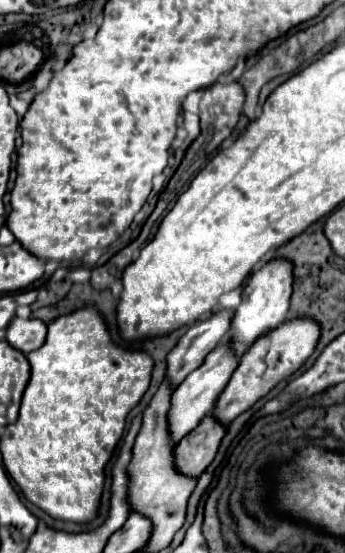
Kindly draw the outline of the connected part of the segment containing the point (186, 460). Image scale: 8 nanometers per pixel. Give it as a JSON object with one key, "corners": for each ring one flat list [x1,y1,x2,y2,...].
{"corners":[[204,416,204,420,200,420,200,424,176,446,178,470,188,476,200,476,214,460,224,434,224,424,220,424,214,416]]}

